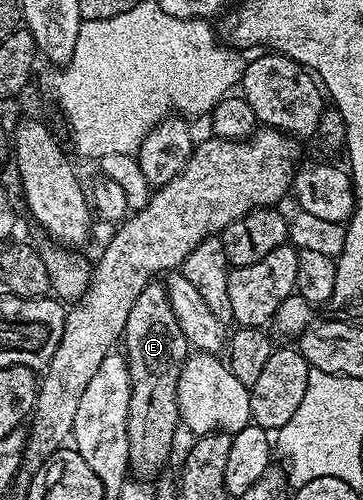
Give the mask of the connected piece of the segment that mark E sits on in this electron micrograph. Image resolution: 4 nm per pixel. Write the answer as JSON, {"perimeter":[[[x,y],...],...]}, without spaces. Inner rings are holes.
{"perimeter":[[[152,280],[146,288],[142,288],[142,296],[134,300],[134,308],[130,308],[130,316],[126,316],[123,346],[132,385],[128,420],[128,469],[137,479],[152,480],[167,460],[172,450],[172,441],[176,438],[176,428],[181,425],[178,382],[184,361],[190,353],[186,336],[178,324],[178,316],[174,316],[167,285],[160,283],[159,286],[156,280]]]}

